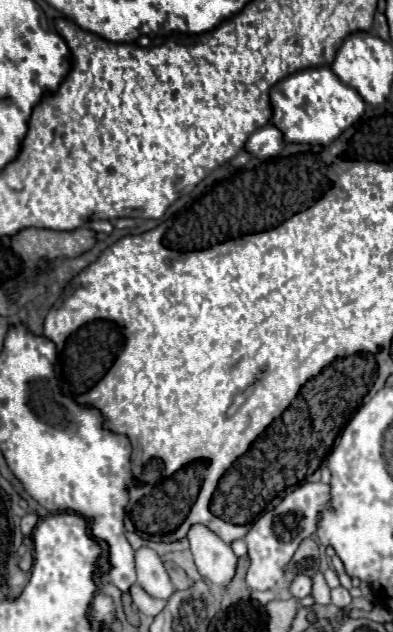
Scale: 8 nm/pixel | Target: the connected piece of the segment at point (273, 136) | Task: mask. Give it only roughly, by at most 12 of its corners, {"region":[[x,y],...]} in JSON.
{"region":[[272,125],[252,133],[244,149],[268,159],[282,151],[282,133]]}

